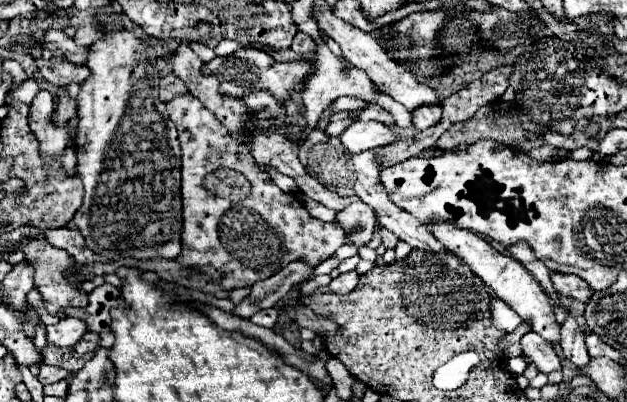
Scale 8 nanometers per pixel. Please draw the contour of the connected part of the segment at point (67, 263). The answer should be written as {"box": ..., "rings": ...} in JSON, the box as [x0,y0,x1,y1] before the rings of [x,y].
{"box":[23,234,87,316],"rings":[[[43,234],[35,238],[23,238],[23,248],[25,248],[25,258],[35,264],[35,286],[43,296],[45,308],[53,316],[63,316],[63,308],[69,306],[87,306],[87,294],[81,292],[75,276],[67,276],[67,270],[75,264],[75,260],[61,248],[51,246]]]}

